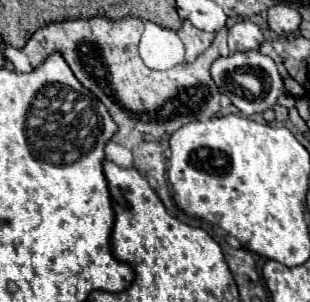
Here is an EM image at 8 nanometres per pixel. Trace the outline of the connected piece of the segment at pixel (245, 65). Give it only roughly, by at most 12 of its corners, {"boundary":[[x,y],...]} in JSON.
{"boundary":[[219,57],[211,77],[243,115],[285,93],[271,57]]}

